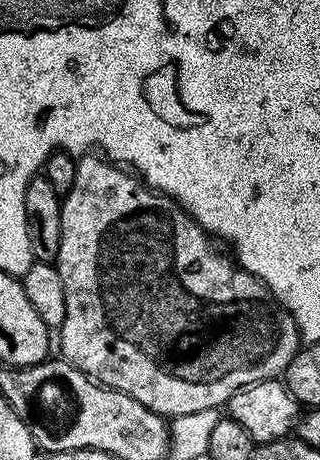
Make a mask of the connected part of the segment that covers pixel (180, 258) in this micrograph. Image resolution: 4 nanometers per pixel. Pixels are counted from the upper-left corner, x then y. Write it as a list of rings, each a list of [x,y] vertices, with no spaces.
[[[93,152],[78,157],[74,183],[61,199],[61,231],[55,263],[59,276],[63,276],[63,293],[67,295],[67,316],[59,327],[60,357],[100,386],[123,392],[131,396],[131,400],[139,400],[143,408],[151,408],[151,412],[160,414],[166,420],[204,410],[217,410],[224,407],[230,396],[239,392],[239,388],[284,375],[287,364],[291,364],[299,349],[295,320],[277,303],[273,293],[258,278],[237,265],[228,253],[220,254],[216,245],[218,243],[205,233],[204,228],[178,202],[166,194],[150,190],[136,174]]]

